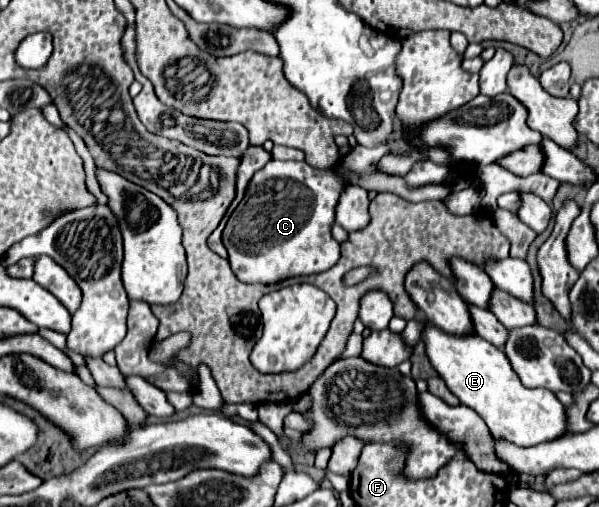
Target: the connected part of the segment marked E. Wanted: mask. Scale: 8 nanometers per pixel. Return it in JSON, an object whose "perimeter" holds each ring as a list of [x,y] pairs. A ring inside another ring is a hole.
{"perimeter":[[[428,322],[422,340],[432,366],[450,392],[460,400],[460,404],[466,404],[478,412],[496,438],[504,438],[516,446],[534,446],[538,442],[550,442],[568,434],[566,406],[554,392],[522,386],[518,374],[510,368],[510,360],[506,360],[506,354],[500,348],[488,344],[478,334],[452,336]]]}

